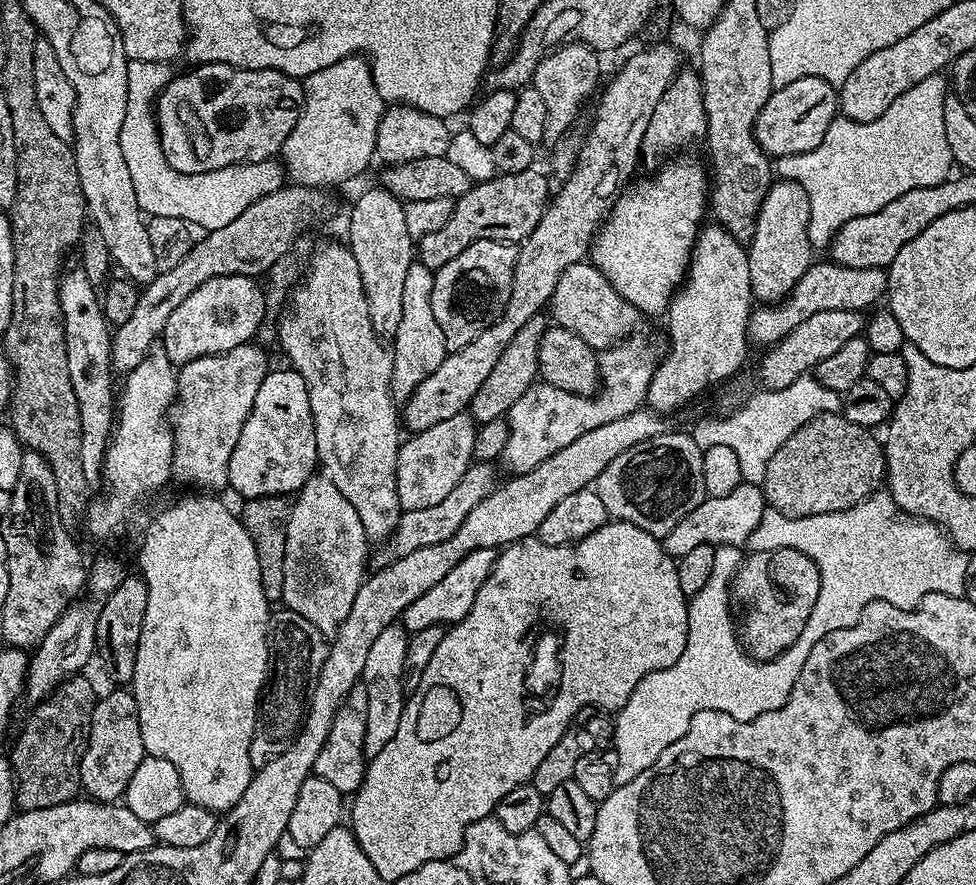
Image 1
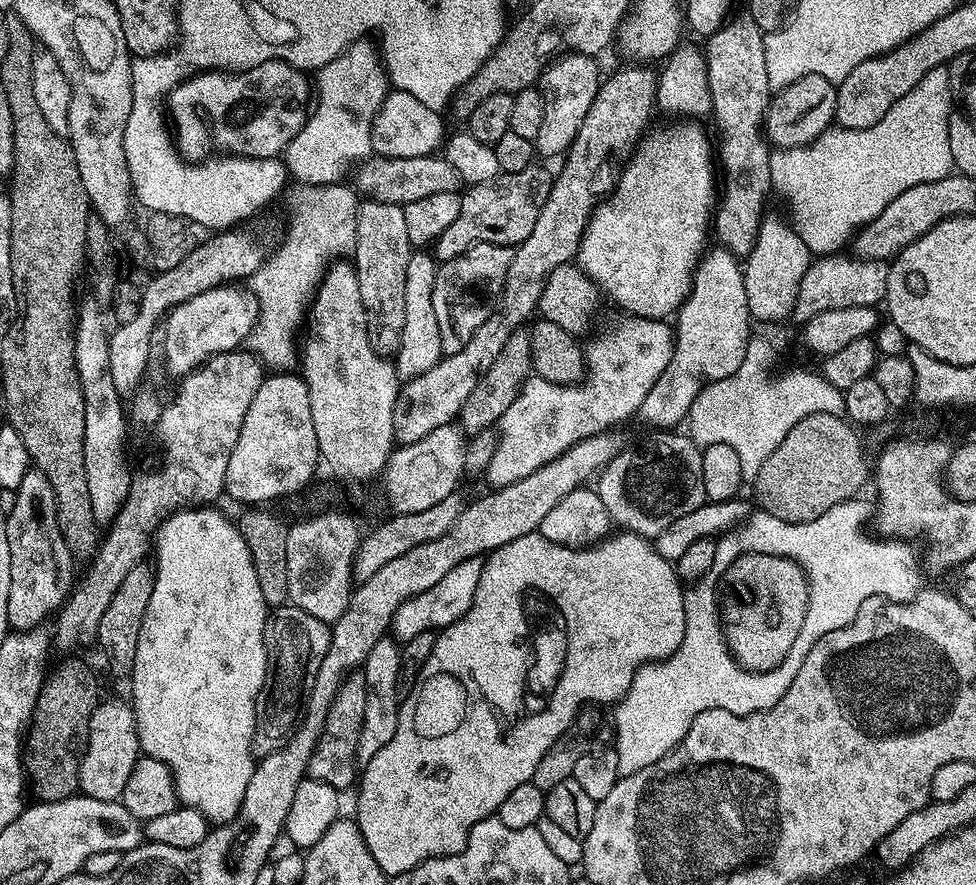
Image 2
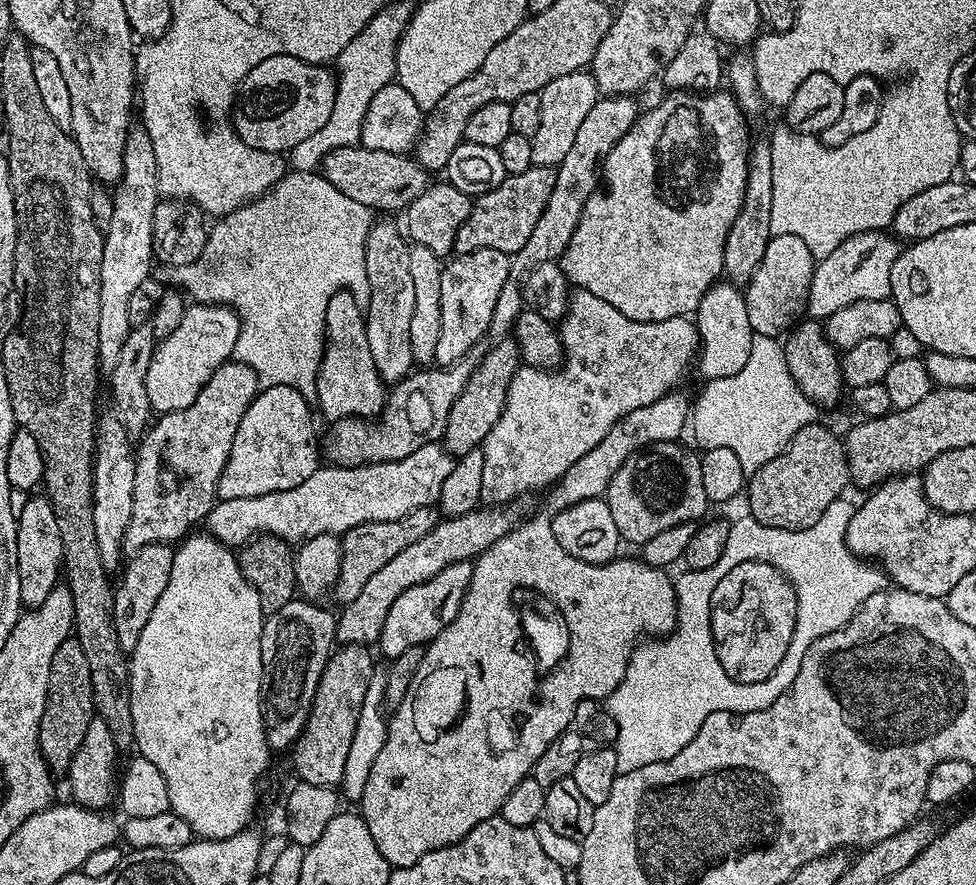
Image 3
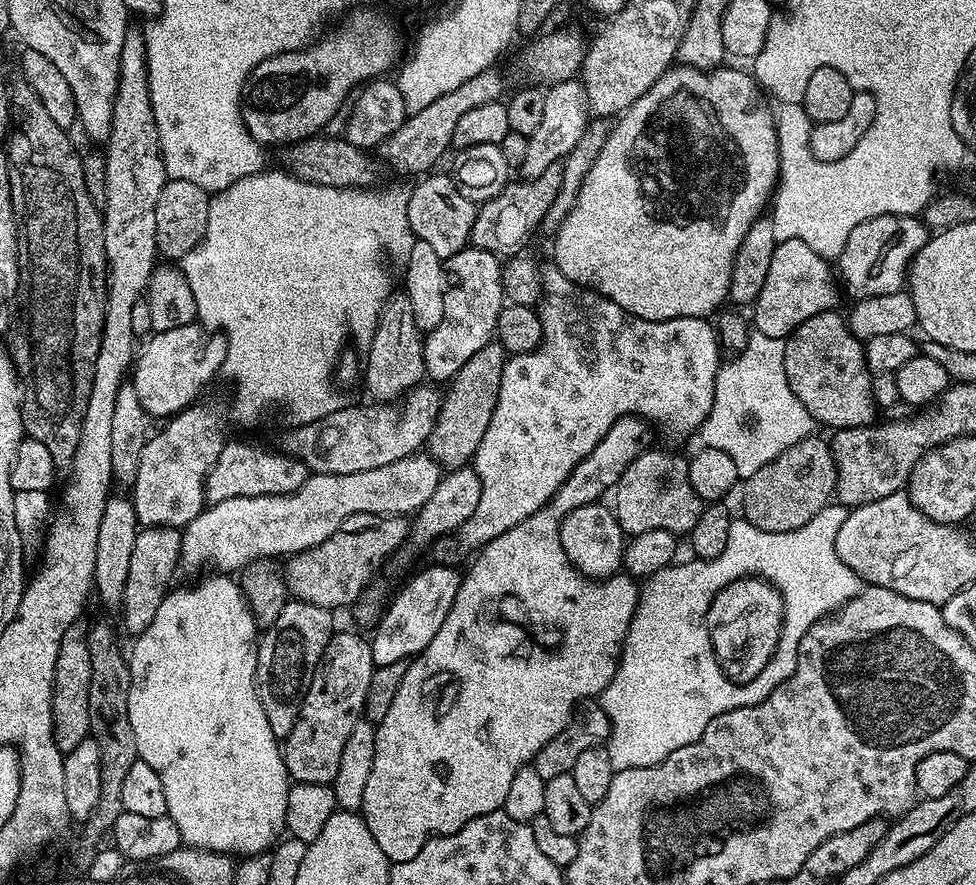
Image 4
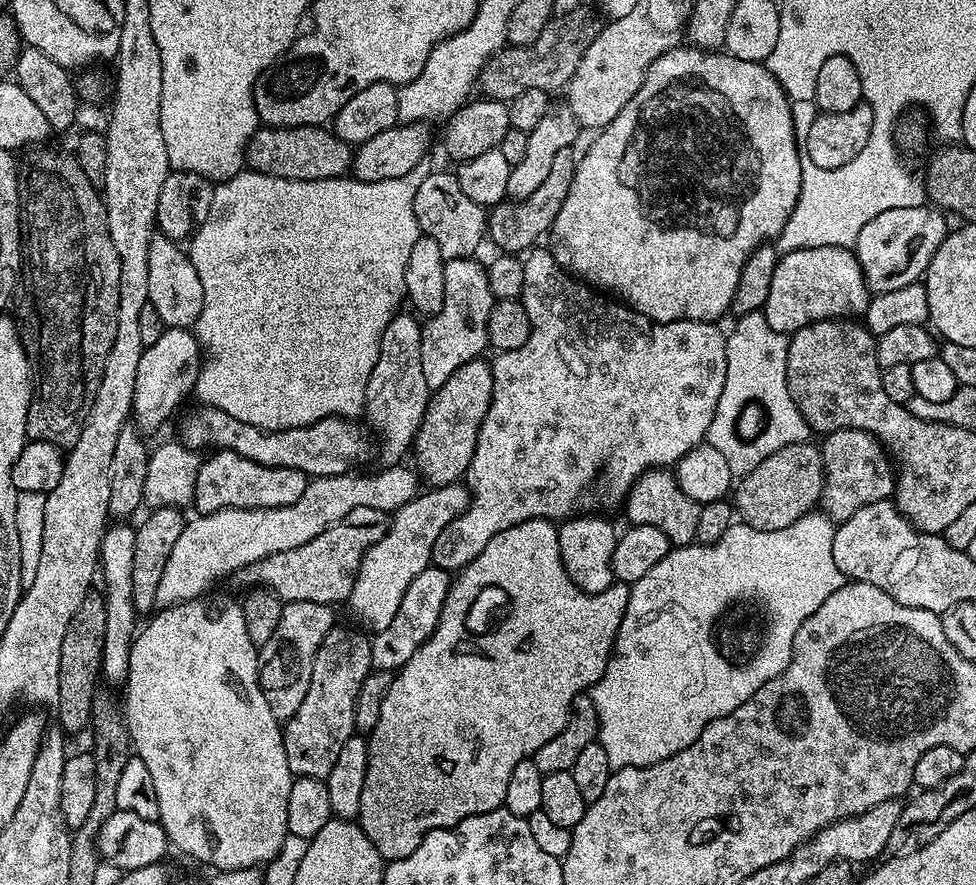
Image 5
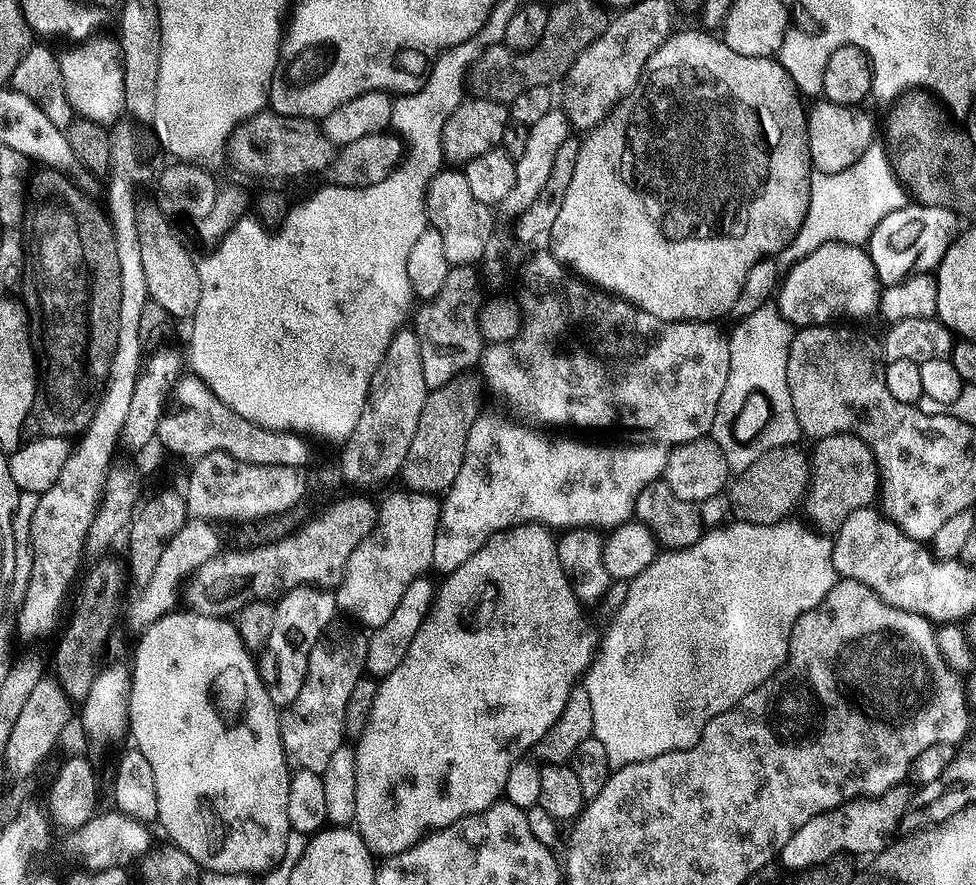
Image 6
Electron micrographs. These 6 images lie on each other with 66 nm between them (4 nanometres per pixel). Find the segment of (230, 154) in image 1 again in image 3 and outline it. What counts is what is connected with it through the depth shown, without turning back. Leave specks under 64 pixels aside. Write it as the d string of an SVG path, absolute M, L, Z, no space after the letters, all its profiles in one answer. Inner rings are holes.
M275 56L266 58L254 66L240 81L236 99L231 105L232 120L230 127L238 138L256 150L291 153L298 142L310 138L318 126L326 122L333 109L334 94L336 93L336 78L331 67L323 64L307 64L293 56Z

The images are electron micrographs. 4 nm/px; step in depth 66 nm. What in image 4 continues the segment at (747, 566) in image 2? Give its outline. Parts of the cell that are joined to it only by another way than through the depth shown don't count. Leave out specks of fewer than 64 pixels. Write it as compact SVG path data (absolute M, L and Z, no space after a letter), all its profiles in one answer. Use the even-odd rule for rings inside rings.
M742 576L733 578L731 582L712 600L708 611L708 637L712 643L712 652L725 676L735 684L749 684L755 680L758 674L770 662L770 658L776 653L778 638L782 634L782 622L784 621L784 603L780 592L771 580L758 576Z

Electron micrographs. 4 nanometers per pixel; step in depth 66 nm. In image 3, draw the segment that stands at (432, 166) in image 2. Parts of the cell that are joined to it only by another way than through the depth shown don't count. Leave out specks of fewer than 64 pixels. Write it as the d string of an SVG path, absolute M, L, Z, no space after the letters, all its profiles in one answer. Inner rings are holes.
M359 146L330 150L330 154L321 160L319 171L330 182L330 186L342 190L346 198L354 198L354 202L362 202L362 206L377 213L384 212L380 214L399 213L410 202L414 202L418 194L426 191L430 183L430 173L411 155Z

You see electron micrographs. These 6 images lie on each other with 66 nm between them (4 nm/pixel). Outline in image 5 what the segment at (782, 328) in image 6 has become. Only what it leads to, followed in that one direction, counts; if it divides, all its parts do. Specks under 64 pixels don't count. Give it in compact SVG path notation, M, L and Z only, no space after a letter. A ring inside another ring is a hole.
M763 311L751 312L741 316L735 323L736 325L732 328L732 336L730 332L727 337L726 382L724 385L752 386L754 392L760 390L760 394L770 398L768 404L770 404L770 412L774 416L774 424L766 430L766 434L762 436L760 444L758 444L758 440L750 436L749 439L741 442L738 448L728 450L728 454L730 454L730 470L737 477L742 477L750 470L754 470L754 466L758 466L758 462L764 460L762 458L764 448L770 444L770 440L774 440L778 428L780 428L780 442L787 442L787 444L799 444L807 441L810 436L810 429L806 418L802 418L802 414L793 400L786 400L786 418L782 418L784 398L792 398L786 382L786 358L788 357L789 337L783 332L774 330L770 326L770 322L764 317Z

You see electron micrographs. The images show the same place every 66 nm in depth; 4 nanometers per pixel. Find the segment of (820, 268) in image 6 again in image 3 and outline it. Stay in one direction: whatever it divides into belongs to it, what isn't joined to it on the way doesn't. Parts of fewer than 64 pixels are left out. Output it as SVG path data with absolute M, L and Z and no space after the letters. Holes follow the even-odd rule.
M782 234L768 241L766 254L762 254L758 270L754 270L754 278L750 278L742 292L755 335L779 337L780 332L787 333L801 319L808 302L813 267L814 258L810 250L806 250L806 242L802 242L802 238Z

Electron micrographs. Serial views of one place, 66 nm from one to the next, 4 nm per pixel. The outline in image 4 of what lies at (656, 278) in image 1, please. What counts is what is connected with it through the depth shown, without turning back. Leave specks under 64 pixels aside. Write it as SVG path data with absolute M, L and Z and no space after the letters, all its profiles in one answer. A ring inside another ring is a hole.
M673 66L638 98L611 125L606 142L594 158L594 166L586 174L582 186L576 195L576 205L566 214L566 218L555 229L556 241L552 244L554 267L562 270L570 282L590 288L607 300L613 300L622 310L634 314L643 320L673 320L674 318L694 318L695 316L711 317L711 312L728 300L730 274L734 266L734 258L742 238L750 230L756 220L761 219L760 212L769 207L780 179L780 155L778 154L778 138L773 109L764 105L765 93L757 83L756 77L743 72L740 68L721 66L711 70Z

